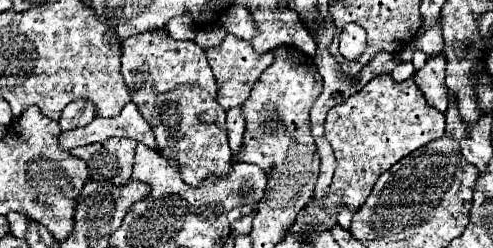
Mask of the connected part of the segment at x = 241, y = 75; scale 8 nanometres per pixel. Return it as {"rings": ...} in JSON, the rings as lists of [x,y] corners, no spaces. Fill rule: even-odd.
{"rings":[[[227,34],[219,46],[207,48],[207,50],[205,50],[205,56],[207,56],[207,60],[209,60],[209,66],[211,66],[211,70],[213,70],[213,76],[215,76],[215,80],[217,80],[217,86],[219,86],[219,90],[217,90],[217,102],[219,102],[225,110],[229,110],[229,108],[241,106],[241,104],[247,100],[253,82],[261,76],[261,72],[263,72],[267,66],[271,66],[273,58],[275,58],[275,52],[269,50],[269,52],[265,52],[265,54],[257,54],[257,52],[253,50],[251,42],[245,42],[245,40],[239,40],[239,38],[233,36],[233,34]]]}

